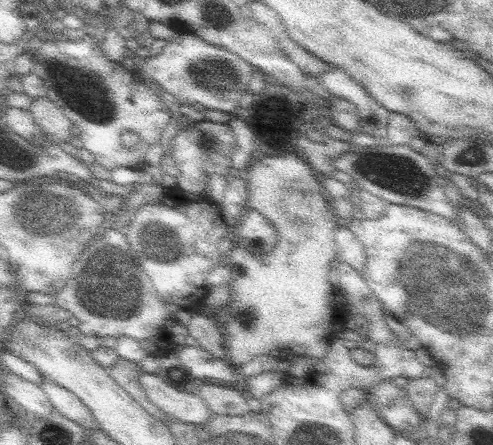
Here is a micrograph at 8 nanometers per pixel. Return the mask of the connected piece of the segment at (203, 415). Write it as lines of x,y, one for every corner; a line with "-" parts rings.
140,374
140,386
146,398
160,408
166,416
180,420
190,426
206,424
212,418
212,410
206,406
200,394
186,394
180,392
166,382
162,382
156,374

